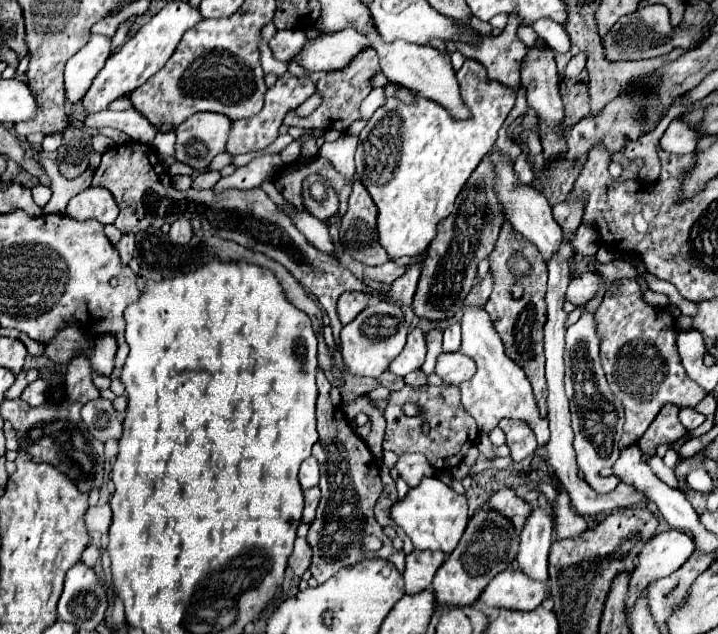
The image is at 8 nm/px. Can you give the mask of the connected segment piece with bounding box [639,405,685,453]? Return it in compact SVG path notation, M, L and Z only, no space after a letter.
M665 405L657 419L651 423L651 427L645 431L645 435L639 439L639 449L643 453L655 453L655 449L663 443L671 443L671 439L679 439L685 433L685 427L681 425L677 417L679 407L677 405Z

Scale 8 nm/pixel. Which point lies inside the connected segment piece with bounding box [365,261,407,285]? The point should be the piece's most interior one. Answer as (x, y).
(387, 273)

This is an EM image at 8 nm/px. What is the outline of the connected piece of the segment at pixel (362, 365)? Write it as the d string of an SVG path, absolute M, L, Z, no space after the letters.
M381 301L377 305L369 305L349 325L343 327L341 355L349 373L379 377L389 367L389 363L403 351L405 339L407 339L407 325L405 325L403 311L399 307L393 307L387 301Z

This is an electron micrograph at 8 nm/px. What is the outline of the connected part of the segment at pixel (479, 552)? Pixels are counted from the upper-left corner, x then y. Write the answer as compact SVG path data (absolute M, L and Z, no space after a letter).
M479 509L475 517L469 521L465 535L457 549L447 557L433 579L433 593L437 603L445 603L451 607L465 607L473 605L477 597L485 591L489 581L501 573L503 569L511 567L517 555L519 531L513 531L509 519L501 519L501 515L493 515L493 511Z

